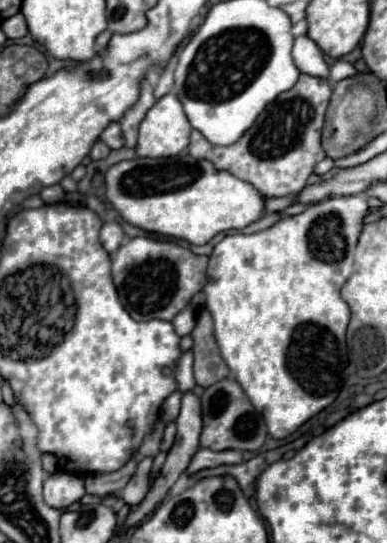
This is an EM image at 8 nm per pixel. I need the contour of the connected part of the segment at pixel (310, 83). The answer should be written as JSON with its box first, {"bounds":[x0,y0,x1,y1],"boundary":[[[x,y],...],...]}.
{"bounds":[188,74,332,198],"boundary":[[[300,74],[296,86],[282,92],[238,142],[230,146],[214,146],[200,132],[192,132],[188,152],[194,158],[214,162],[218,170],[226,170],[236,178],[250,182],[264,198],[294,196],[306,186],[314,166],[326,158],[322,148],[322,126],[330,96],[332,90],[326,80]]]}

